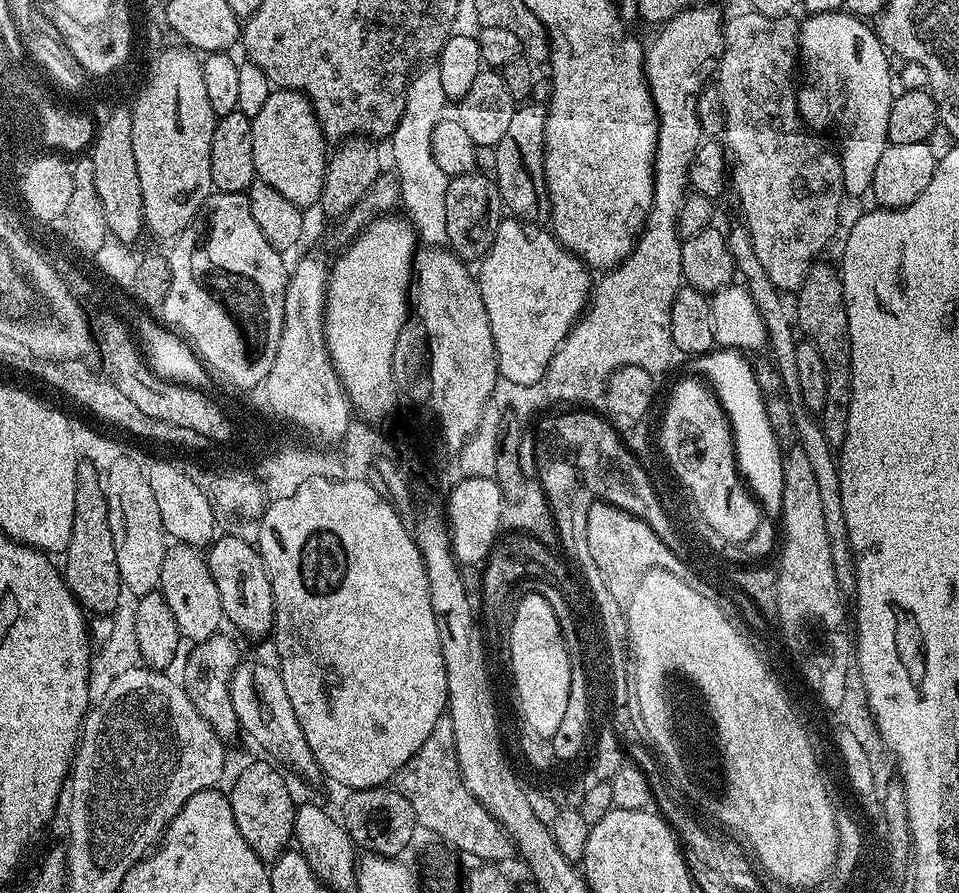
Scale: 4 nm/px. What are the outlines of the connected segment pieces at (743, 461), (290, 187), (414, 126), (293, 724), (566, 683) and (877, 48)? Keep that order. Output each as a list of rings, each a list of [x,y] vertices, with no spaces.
[[[713,350],[697,356],[691,361],[692,368],[697,377],[703,378],[710,385],[724,413],[728,416],[728,425],[732,428],[732,440],[736,444],[736,465],[744,477],[748,491],[756,497],[761,513],[768,518],[779,518],[782,514],[782,486],[784,485],[784,456],[782,446],[771,429],[767,418],[766,406],[763,405],[762,394],[759,392],[758,383],[755,381],[755,367],[750,363],[749,357],[735,350]]]
[[[277,88],[270,98],[266,98],[266,106],[262,106],[262,111],[251,117],[251,121],[257,177],[274,186],[278,194],[290,198],[290,202],[302,210],[308,210],[311,204],[319,205],[324,184],[326,137],[307,96],[289,88]]]
[[[421,67],[408,81],[402,118],[390,137],[392,160],[396,163],[394,173],[400,184],[400,204],[408,223],[416,232],[417,241],[429,248],[442,248],[448,243],[446,186],[450,177],[438,167],[438,162],[434,162],[430,133],[436,121],[445,119],[444,107],[449,107],[449,104],[446,90],[442,90],[442,81],[438,79],[436,67]]]
[[[241,662],[232,675],[230,698],[234,702],[234,714],[238,714],[241,729],[245,733],[248,731],[249,738],[258,747],[265,748],[273,761],[279,762],[289,773],[297,772],[308,780],[321,779],[318,762],[310,746],[306,746],[306,734],[302,734],[298,718],[294,718],[294,706],[290,706],[290,698],[286,695],[286,685],[282,683],[279,667]]]
[[[531,592],[517,600],[516,613],[509,630],[509,648],[515,657],[516,678],[513,683],[516,688],[516,700],[520,703],[520,716],[531,735],[550,738],[554,730],[558,730],[562,717],[566,715],[566,702],[570,702],[571,663],[568,660],[567,646],[560,632],[558,618],[555,617],[554,610],[550,608],[546,598]]]
[[[847,10],[830,14],[805,15],[800,24],[800,55],[802,61],[802,83],[796,94],[796,105],[800,119],[809,129],[821,128],[833,132],[840,139],[838,155],[842,166],[844,190],[849,197],[867,193],[874,182],[874,170],[887,150],[890,106],[894,99],[894,68],[888,65],[889,53],[875,34],[873,25]]]

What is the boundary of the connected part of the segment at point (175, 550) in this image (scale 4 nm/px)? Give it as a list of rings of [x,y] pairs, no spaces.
[[[179,542],[169,547],[162,558],[158,590],[166,598],[166,606],[170,606],[174,622],[178,622],[178,630],[185,641],[199,642],[221,631],[220,624],[225,623],[222,598],[218,598],[218,586],[214,586],[207,559],[197,549]]]

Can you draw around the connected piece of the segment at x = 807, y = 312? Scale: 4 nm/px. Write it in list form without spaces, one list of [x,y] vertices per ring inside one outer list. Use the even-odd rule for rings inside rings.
[[[817,262],[813,264],[797,291],[798,304],[794,318],[805,336],[818,350],[826,369],[826,402],[818,413],[821,430],[825,432],[826,442],[833,450],[839,449],[846,438],[846,426],[850,414],[852,397],[852,344],[849,342],[848,309],[844,302],[844,285],[839,271],[832,265]]]

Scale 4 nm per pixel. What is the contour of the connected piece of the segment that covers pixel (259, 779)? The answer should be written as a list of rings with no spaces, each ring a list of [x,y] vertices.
[[[256,760],[253,764],[246,765],[237,774],[236,781],[232,784],[232,792],[229,791],[227,797],[234,810],[238,834],[246,838],[250,850],[254,850],[254,854],[258,854],[261,860],[272,862],[293,843],[292,831],[298,804],[297,801],[292,801],[292,792],[284,781],[285,773],[275,763],[264,760]]]

